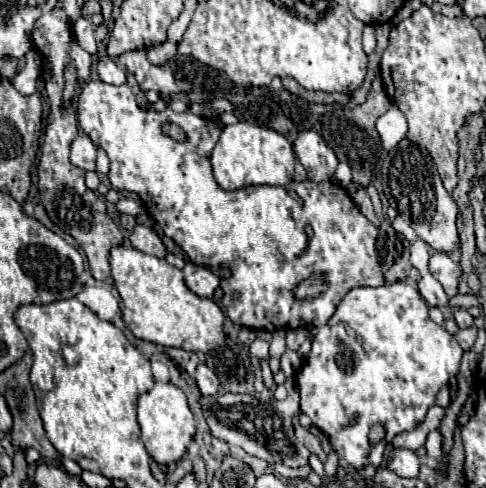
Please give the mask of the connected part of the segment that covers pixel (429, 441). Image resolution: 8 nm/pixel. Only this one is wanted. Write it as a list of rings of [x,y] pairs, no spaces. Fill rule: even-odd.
[[[432,430],[432,432],[428,432],[428,438],[426,438],[426,450],[428,450],[428,456],[430,458],[434,458],[434,460],[438,460],[440,456],[442,456],[442,450],[440,450],[440,446],[442,446],[442,436],[440,436],[440,432],[438,430]]]

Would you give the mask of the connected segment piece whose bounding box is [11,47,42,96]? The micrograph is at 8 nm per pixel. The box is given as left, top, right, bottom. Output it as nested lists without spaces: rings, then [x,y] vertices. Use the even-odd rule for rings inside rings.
[[[31,47],[25,58],[25,68],[11,82],[18,92],[28,96],[36,91],[37,79],[42,70],[42,57],[36,48]]]

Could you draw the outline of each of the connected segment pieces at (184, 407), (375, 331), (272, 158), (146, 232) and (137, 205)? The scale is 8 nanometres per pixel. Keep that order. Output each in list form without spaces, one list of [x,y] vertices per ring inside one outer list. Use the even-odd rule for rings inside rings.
[[[154,382],[152,390],[138,396],[138,424],[142,428],[144,446],[158,464],[178,462],[196,432],[196,420],[186,402],[186,394],[170,382]]]
[[[396,282],[396,284],[384,284],[384,286],[378,286],[378,288],[352,288],[352,292],[348,292],[344,296],[344,300],[338,304],[334,316],[318,328],[318,334],[314,336],[312,340],[312,350],[304,362],[304,366],[300,368],[298,376],[296,376],[296,384],[298,384],[298,392],[300,392],[300,410],[312,420],[312,424],[316,424],[330,440],[330,446],[332,450],[338,454],[338,460],[340,460],[340,466],[346,470],[346,472],[356,472],[358,468],[370,464],[370,466],[380,466],[382,462],[382,454],[384,454],[384,448],[386,444],[400,432],[404,430],[414,430],[426,416],[428,408],[434,406],[434,398],[440,390],[440,386],[448,384],[448,380],[452,376],[458,374],[458,368],[460,368],[460,358],[462,358],[462,348],[460,344],[456,342],[456,338],[452,334],[448,334],[442,326],[434,324],[430,318],[428,318],[428,304],[426,300],[420,296],[418,288],[410,286],[408,282]],[[372,424],[384,424],[386,428],[386,436],[384,436],[384,442],[376,444],[376,446],[370,446],[368,444],[368,432],[372,428]]]
[[[238,122],[224,126],[220,140],[212,150],[212,168],[216,182],[224,190],[238,190],[252,184],[286,186],[294,174],[294,154],[290,142],[280,132],[250,122]]]
[[[138,224],[132,230],[132,234],[130,234],[128,240],[140,252],[146,252],[146,254],[152,254],[152,256],[158,256],[158,258],[166,256],[166,248],[164,248],[160,236],[152,228],[148,228],[148,226],[140,226]]]
[[[121,198],[118,204],[116,204],[116,208],[118,208],[118,212],[122,212],[122,214],[138,216],[138,214],[144,212],[142,204],[140,200]]]

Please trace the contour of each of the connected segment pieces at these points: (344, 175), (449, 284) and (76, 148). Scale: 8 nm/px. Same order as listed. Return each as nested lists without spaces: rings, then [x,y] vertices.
[[[340,164],[332,180],[334,180],[340,188],[346,188],[346,186],[352,182],[352,178],[353,176],[352,172],[350,172],[350,166],[348,166],[348,164]]]
[[[436,252],[430,256],[430,272],[432,276],[444,286],[448,296],[458,294],[458,278],[460,278],[460,268],[458,262],[444,254],[444,252]]]
[[[84,132],[70,146],[70,162],[82,170],[96,170],[96,144]]]

